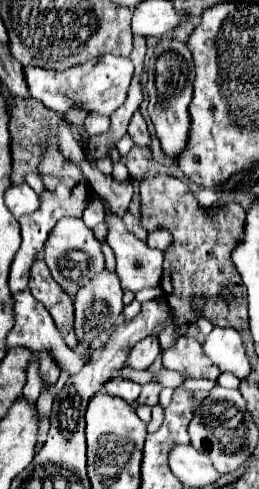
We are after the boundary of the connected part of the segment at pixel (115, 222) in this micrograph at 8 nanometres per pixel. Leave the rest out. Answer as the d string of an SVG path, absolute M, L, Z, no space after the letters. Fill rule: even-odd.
M105 212L105 222L109 224L107 244L115 254L117 276L121 278L123 290L137 292L141 288L159 286L163 254L159 250L151 250L145 242L127 232L119 216L109 216L109 212Z

